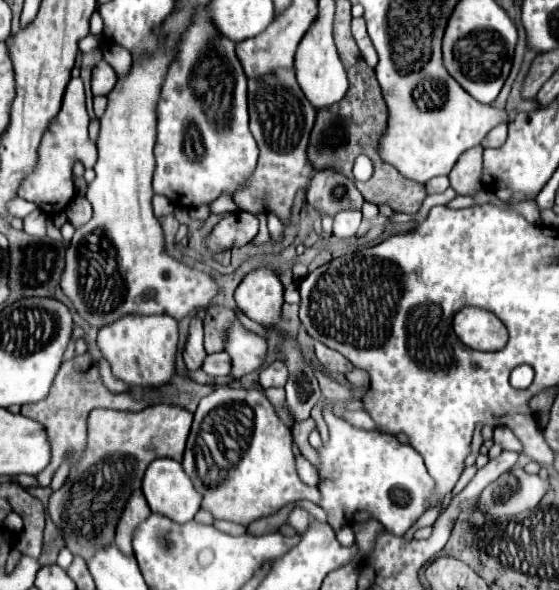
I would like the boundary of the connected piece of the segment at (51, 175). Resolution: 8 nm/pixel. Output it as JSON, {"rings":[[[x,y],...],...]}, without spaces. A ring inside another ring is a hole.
{"rings":[[[79,77],[71,79],[67,89],[65,89],[65,97],[63,97],[63,107],[57,115],[57,119],[53,121],[53,127],[49,127],[49,131],[45,133],[45,141],[41,141],[39,147],[39,163],[35,167],[35,171],[21,183],[17,195],[37,203],[41,211],[48,212],[50,215],[60,213],[69,205],[69,201],[73,199],[73,163],[79,159],[83,161],[85,167],[93,167],[97,161],[95,155],[95,145],[91,143],[89,135],[87,135],[87,127],[89,127],[89,115],[85,111],[85,93],[83,93],[83,81]]]}

